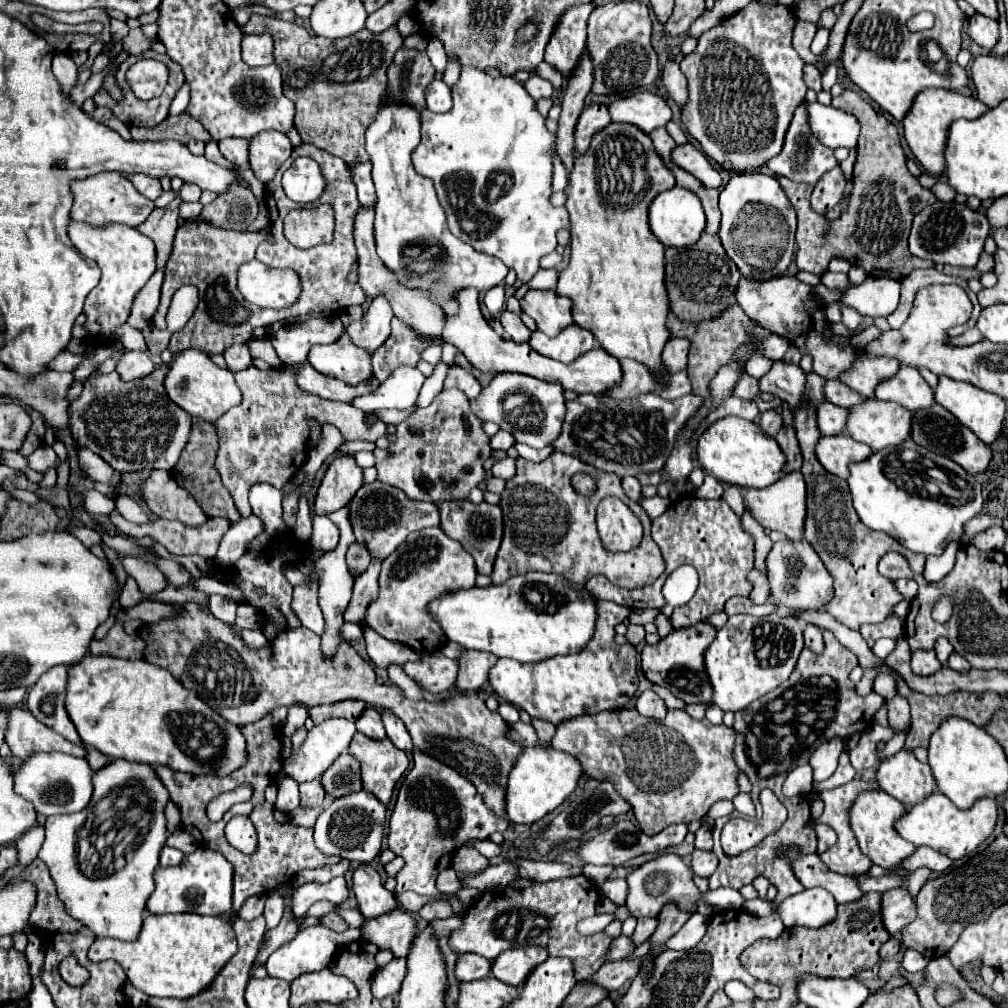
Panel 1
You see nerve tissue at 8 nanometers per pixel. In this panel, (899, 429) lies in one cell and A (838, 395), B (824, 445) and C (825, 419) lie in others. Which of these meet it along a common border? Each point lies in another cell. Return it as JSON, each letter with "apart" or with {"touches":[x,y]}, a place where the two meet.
{"A":{"touches":[856,404]},"B":{"touches":[859,441]},"C":{"touches":[845,420]}}

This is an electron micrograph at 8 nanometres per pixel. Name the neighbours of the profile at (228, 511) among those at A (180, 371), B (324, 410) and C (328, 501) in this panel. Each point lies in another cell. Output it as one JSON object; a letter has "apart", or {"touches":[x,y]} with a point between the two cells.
{"A":{"touches":[203,419]},"B":{"touches":[220,476]},"C":"apart"}

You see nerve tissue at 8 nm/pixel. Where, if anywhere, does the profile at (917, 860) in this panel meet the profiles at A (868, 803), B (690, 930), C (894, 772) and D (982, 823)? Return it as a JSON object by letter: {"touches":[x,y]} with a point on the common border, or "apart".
{"A":{"touches":[906,856]},"B":"apart","C":"apart","D":{"touches":[936,850]}}

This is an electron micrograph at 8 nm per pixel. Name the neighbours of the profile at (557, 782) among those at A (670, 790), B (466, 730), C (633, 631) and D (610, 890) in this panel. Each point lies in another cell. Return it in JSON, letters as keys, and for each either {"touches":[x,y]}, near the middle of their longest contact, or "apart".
{"A":{"touches":[569,754]},"B":{"touches":[506,781]},"C":"apart","D":"apart"}

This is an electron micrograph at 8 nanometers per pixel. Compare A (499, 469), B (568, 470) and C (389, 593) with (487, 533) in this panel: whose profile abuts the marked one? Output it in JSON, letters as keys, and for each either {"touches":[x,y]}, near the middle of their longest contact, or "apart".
{"A":"apart","B":{"touches":[501,539]},"C":{"touches":[461,546]}}

